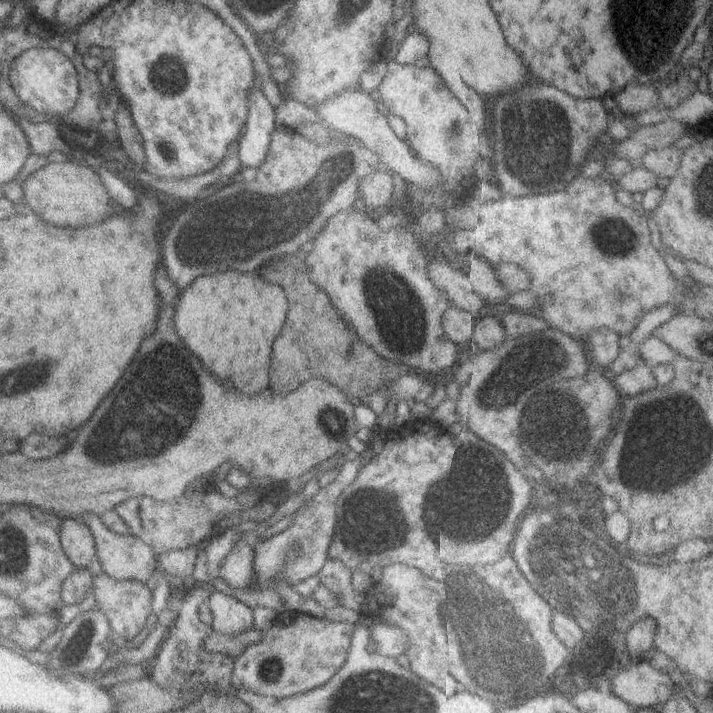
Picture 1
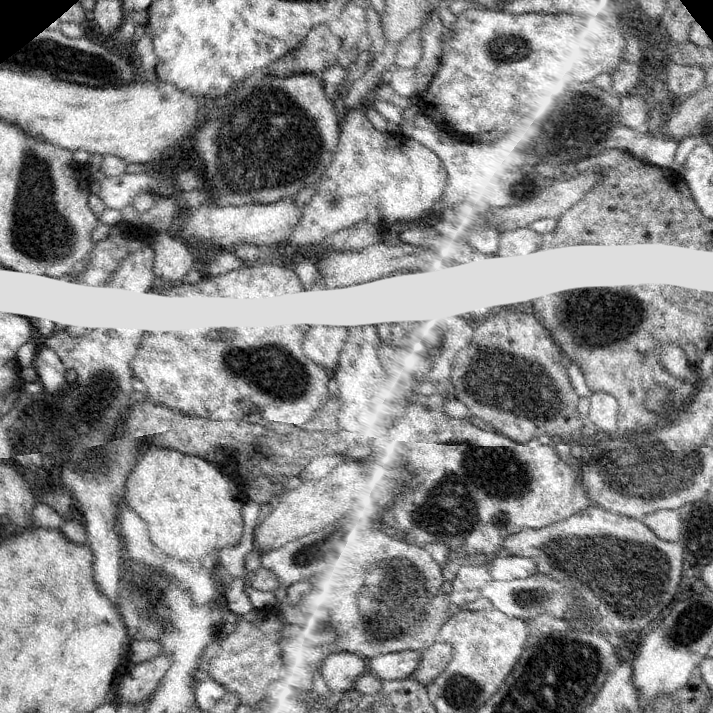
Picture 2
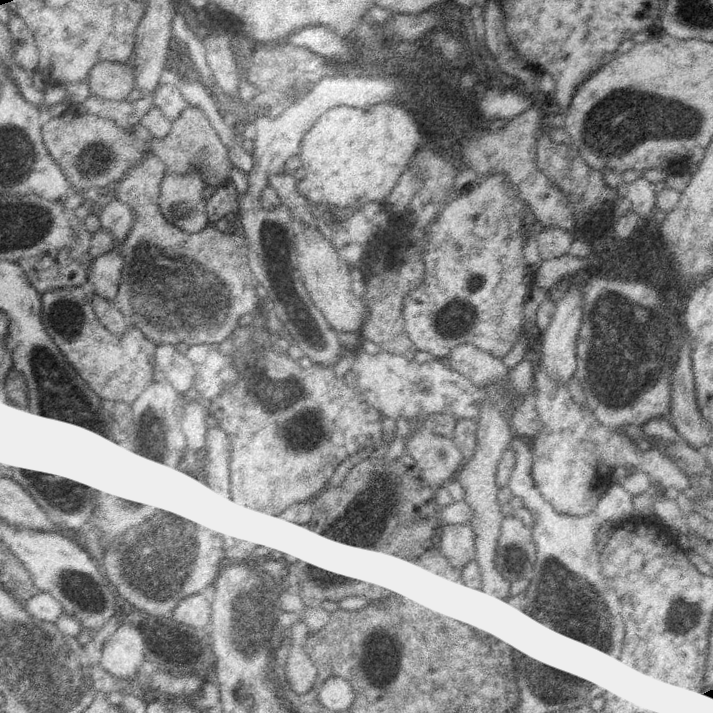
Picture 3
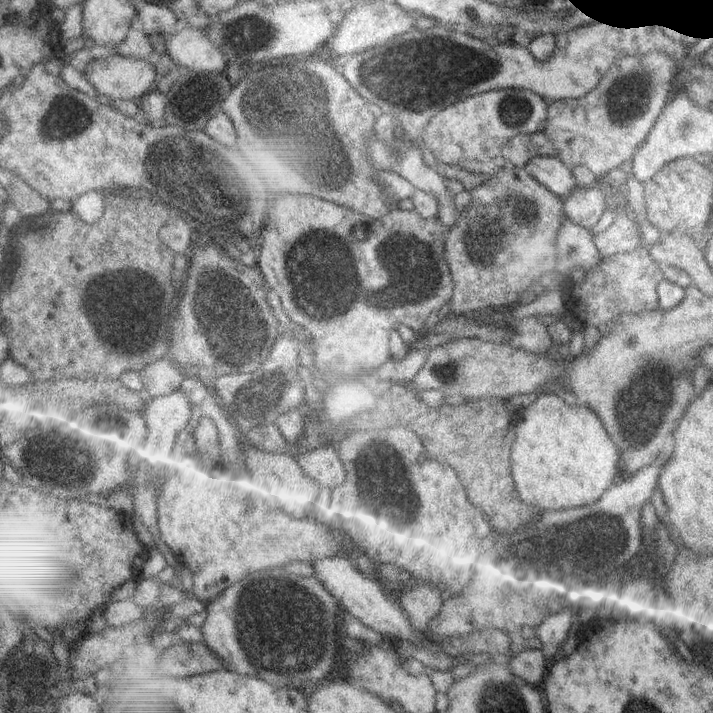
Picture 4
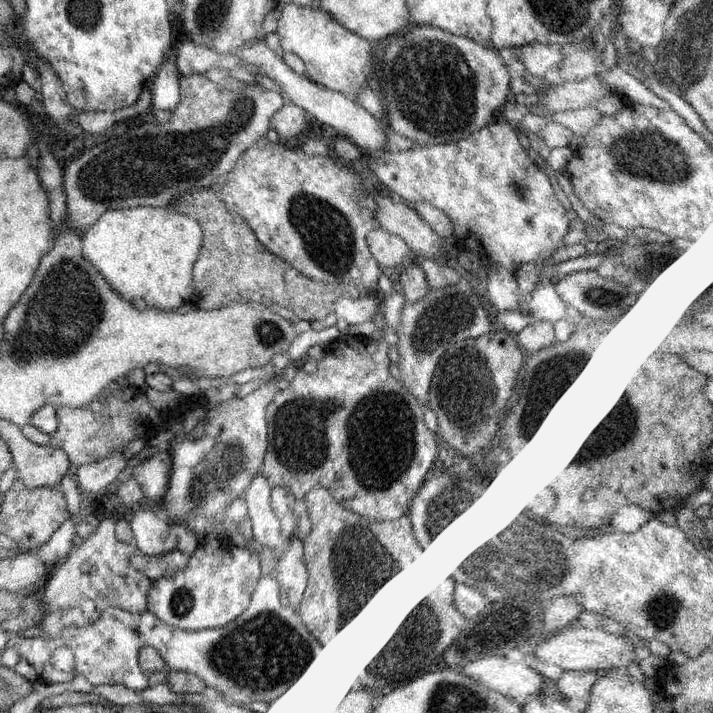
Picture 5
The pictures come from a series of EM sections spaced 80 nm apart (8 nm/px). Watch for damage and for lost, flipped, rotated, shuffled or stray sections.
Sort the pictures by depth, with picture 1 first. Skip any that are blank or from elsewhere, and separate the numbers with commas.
1, 5, 4, 2, 3

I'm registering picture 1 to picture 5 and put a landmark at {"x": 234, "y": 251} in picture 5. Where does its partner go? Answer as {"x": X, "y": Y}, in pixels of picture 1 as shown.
{"x": 310, "y": 325}

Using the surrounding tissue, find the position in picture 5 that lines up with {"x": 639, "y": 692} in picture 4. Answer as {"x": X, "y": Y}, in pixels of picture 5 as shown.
{"x": 84, "y": 39}

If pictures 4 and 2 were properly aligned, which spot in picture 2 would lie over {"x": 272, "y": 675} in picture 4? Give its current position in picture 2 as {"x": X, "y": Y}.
{"x": 245, "y": 86}

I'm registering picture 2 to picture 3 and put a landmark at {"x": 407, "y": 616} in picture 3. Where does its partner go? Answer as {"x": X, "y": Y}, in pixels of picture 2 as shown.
{"x": 570, "y": 307}

